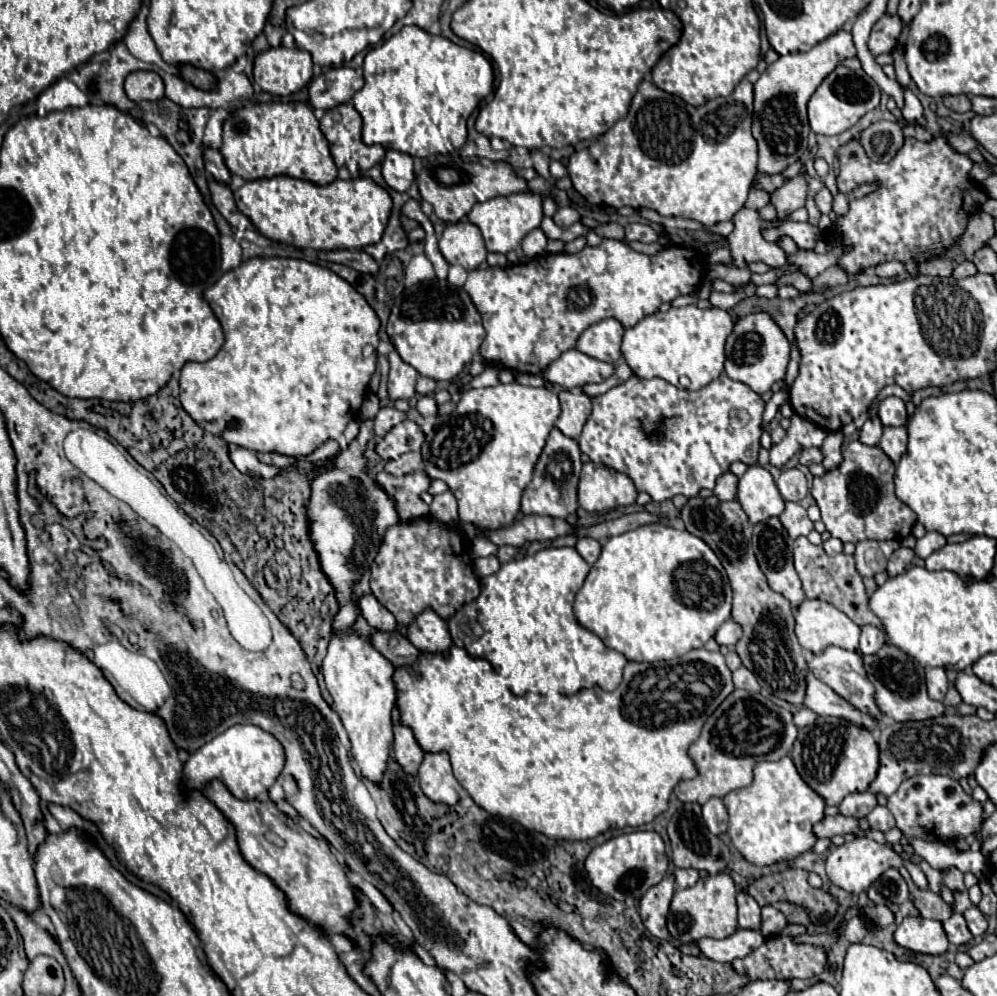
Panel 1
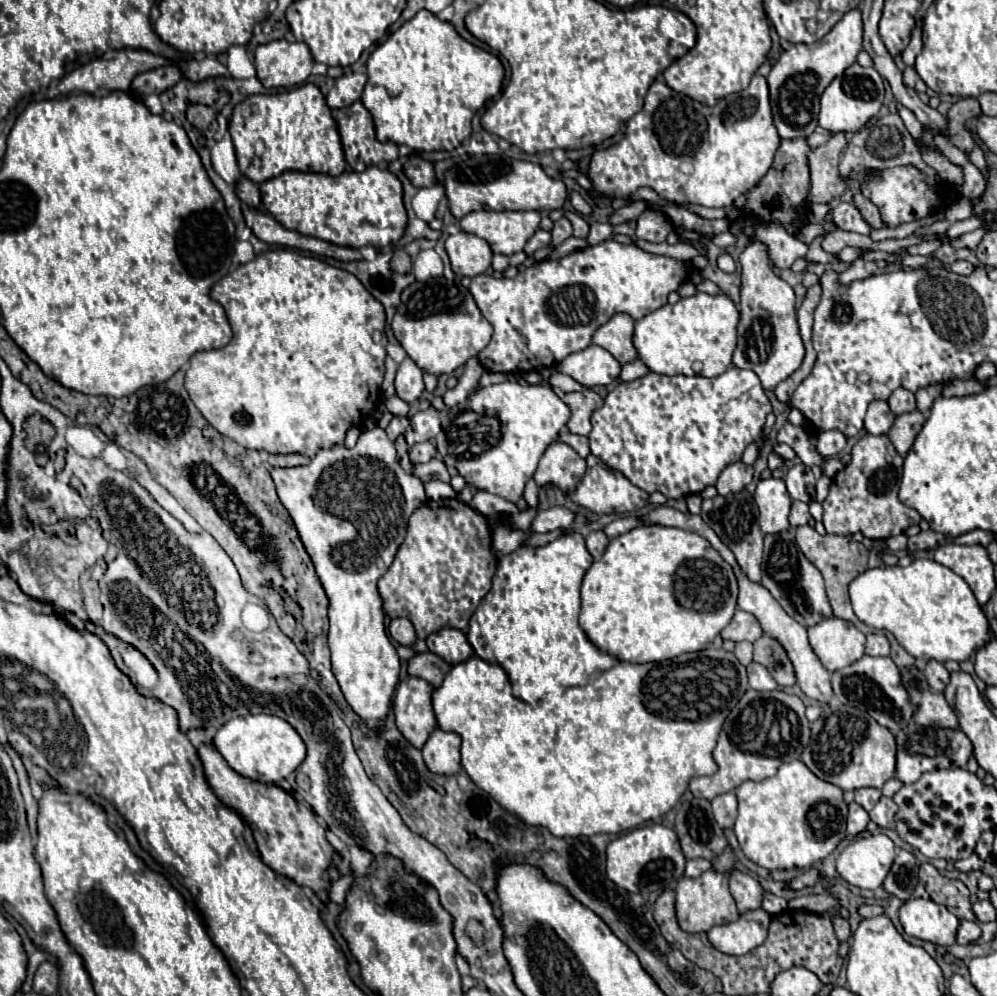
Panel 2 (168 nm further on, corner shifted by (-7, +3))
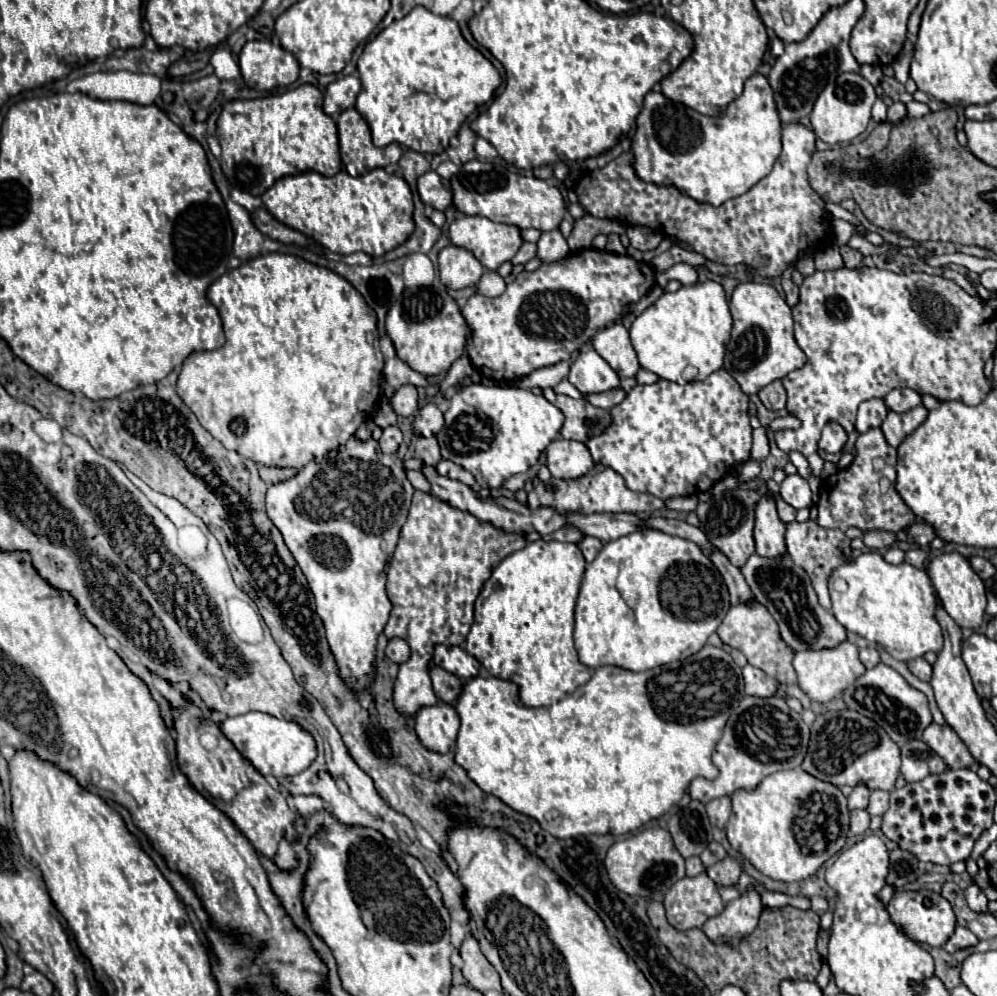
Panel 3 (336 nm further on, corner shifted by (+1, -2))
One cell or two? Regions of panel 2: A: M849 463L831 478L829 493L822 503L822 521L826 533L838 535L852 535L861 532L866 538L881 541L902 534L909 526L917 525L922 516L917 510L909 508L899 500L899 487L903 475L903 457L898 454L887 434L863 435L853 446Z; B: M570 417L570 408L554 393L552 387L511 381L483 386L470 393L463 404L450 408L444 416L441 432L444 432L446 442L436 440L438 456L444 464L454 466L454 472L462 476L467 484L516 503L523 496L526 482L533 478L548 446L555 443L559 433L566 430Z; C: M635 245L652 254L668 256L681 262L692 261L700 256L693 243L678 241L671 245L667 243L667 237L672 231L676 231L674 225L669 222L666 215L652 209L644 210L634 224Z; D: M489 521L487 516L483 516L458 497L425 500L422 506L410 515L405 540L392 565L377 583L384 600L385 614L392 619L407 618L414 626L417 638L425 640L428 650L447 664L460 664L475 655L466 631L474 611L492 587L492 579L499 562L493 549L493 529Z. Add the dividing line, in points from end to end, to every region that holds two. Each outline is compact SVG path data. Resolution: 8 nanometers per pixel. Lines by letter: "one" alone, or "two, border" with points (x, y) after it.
A: one
B: one
C: two, border (635, 239), (653, 242), (666, 241)
D: two, border (465, 632), (455, 627), (442, 627), (425, 640)

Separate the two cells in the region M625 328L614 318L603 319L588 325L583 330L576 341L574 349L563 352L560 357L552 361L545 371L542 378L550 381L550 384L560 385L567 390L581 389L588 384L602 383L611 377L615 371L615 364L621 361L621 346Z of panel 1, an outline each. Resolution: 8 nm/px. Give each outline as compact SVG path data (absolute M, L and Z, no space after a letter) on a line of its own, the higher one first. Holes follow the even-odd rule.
M614 318L588 325L576 341L575 349L589 357L616 364L621 361L621 346L625 328Z
M569 349L552 361L542 378L550 384L560 385L567 390L581 389L588 384L602 383L611 377L615 365L580 353L577 349Z

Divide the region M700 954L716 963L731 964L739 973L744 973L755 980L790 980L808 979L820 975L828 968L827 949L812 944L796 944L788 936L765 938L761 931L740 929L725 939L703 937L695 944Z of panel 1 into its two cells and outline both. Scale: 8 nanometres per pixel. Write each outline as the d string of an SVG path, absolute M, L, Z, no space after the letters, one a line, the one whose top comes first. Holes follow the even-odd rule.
M740 929L725 939L710 939L703 937L696 942L700 954L716 963L730 964L731 962L747 957L749 953L758 949L766 940L761 931Z
M771 936L758 949L747 957L731 962L731 967L755 980L790 980L794 978L808 979L820 975L828 968L827 949L812 944L796 944L788 936Z

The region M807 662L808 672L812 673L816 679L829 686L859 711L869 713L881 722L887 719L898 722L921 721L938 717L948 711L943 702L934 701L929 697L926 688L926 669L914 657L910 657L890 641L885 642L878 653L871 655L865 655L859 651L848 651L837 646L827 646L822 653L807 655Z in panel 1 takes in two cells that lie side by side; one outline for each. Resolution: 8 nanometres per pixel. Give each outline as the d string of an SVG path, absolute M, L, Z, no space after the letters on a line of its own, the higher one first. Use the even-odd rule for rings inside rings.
M890 641L885 642L878 653L865 655L859 652L859 655L862 658L864 672L871 681L872 688L875 688L875 704L885 720L921 721L938 717L948 711L943 702L934 701L929 697L926 688L926 669L914 657L910 657Z
M827 646L822 653L807 655L808 672L812 673L816 679L833 689L837 695L843 697L845 701L854 705L863 713L869 713L881 722L885 721L884 715L880 713L874 699L875 688L872 688L871 681L868 680L862 663L859 651L848 651L837 646Z

